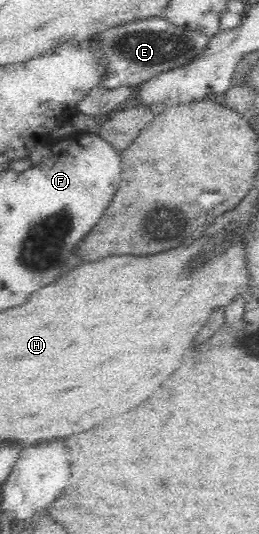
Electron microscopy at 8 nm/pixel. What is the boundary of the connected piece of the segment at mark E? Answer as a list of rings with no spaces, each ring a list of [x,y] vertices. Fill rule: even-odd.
[[[147,18],[134,21],[127,26],[119,26],[109,30],[109,34],[97,36],[103,42],[103,55],[109,61],[107,76],[101,86],[115,88],[121,85],[141,85],[156,74],[167,72],[179,66],[189,64],[199,54],[203,54],[211,42],[211,36],[189,32],[189,30],[173,26],[161,18]]]

